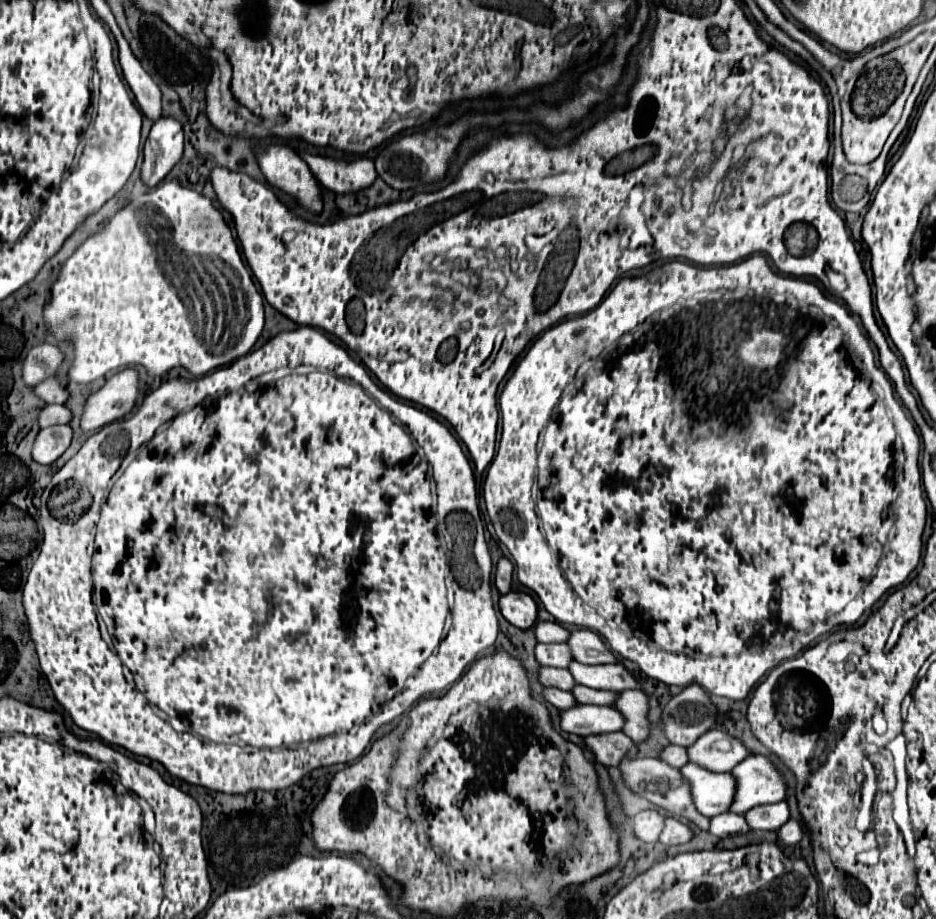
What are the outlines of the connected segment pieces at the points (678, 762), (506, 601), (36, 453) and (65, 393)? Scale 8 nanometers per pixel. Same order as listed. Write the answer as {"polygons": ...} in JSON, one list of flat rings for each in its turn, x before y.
{"polygons":[[[669,745,663,749,661,753,661,759,667,759,671,765,675,767,683,767,689,763,689,755,687,755,687,749,685,747,679,747,679,745]],[[507,593,499,599,499,609,503,617,519,627,519,629,531,629,537,621,537,603,531,595,527,593]],[[53,425,41,429,33,445,33,459,43,465,57,461,71,445,71,439,73,439,73,429,69,425,59,425,59,427]],[[51,377,51,379,45,379,43,383,39,383,35,387,35,393,45,401,45,403,65,403,71,393,67,387,61,385,61,381,57,377]]]}

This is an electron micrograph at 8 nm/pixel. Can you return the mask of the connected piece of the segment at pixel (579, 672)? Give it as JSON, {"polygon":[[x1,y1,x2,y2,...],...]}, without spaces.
{"polygon":[[573,661,569,667,571,675,577,683,587,685,591,689,607,689,607,691,625,691,625,689,641,689,641,683,631,675,623,665,583,665]]}

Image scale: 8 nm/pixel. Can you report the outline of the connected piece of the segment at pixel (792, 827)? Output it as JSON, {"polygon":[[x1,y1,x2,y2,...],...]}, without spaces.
{"polygon":[[795,819,787,821,787,823,779,829,779,837,781,837,781,841,785,841,785,843,789,843,789,845,799,843,799,841,803,839,803,827,801,827,801,823,795,821]]}

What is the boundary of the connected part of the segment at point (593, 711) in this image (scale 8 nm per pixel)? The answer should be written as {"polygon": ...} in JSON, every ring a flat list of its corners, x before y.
{"polygon":[[577,705,573,709,561,711,561,729,581,737,615,733,625,725,625,717,611,707,601,705]]}

